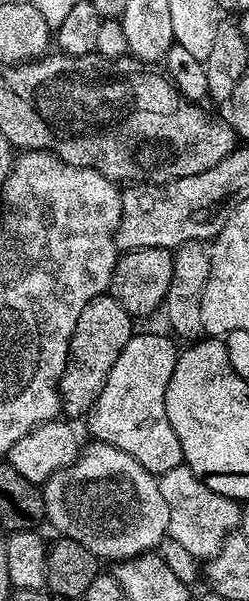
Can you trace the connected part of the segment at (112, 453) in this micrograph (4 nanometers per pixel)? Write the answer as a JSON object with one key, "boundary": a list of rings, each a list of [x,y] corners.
{"boundary":[[[91,441],[90,447],[83,449],[71,466],[56,472],[42,486],[42,495],[46,505],[46,522],[58,529],[57,533],[64,538],[84,544],[100,560],[106,558],[110,564],[123,562],[125,558],[134,558],[137,554],[151,553],[161,544],[168,534],[168,504],[160,496],[158,478],[146,469],[128,452],[112,448],[112,444]]]}

